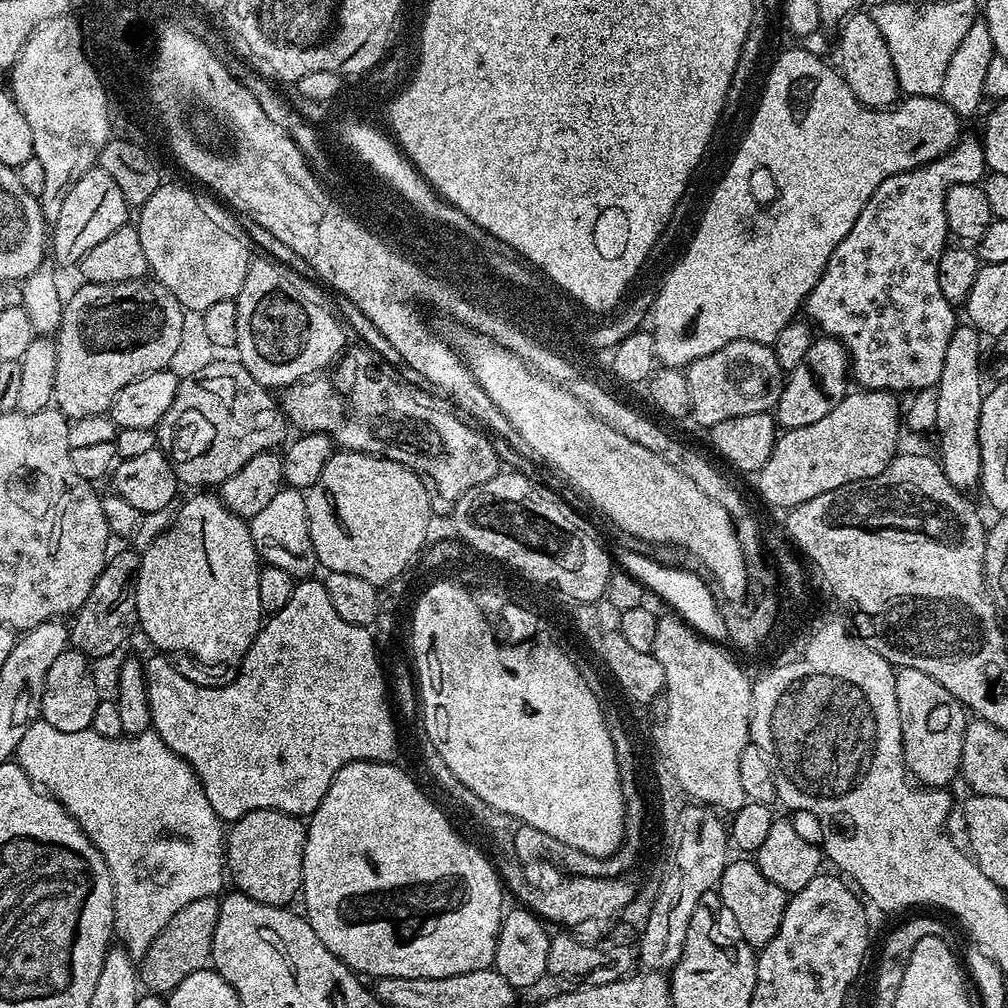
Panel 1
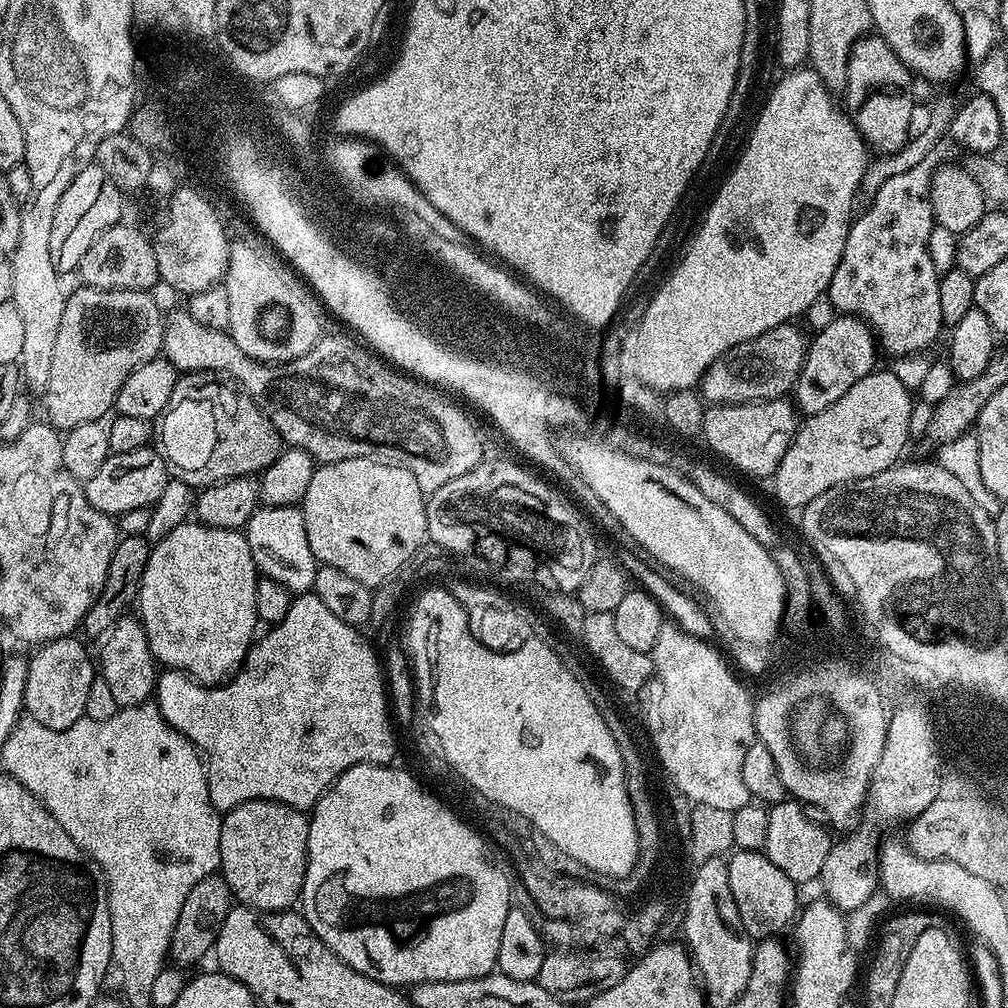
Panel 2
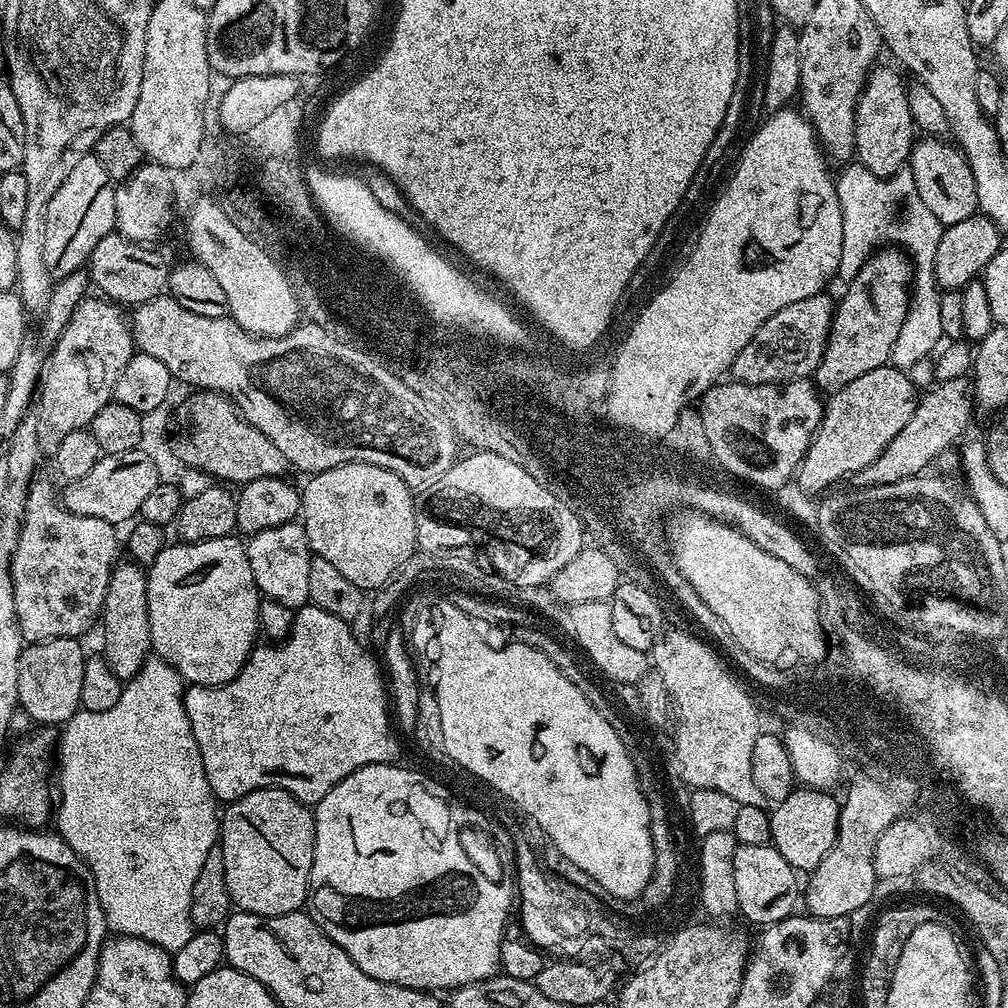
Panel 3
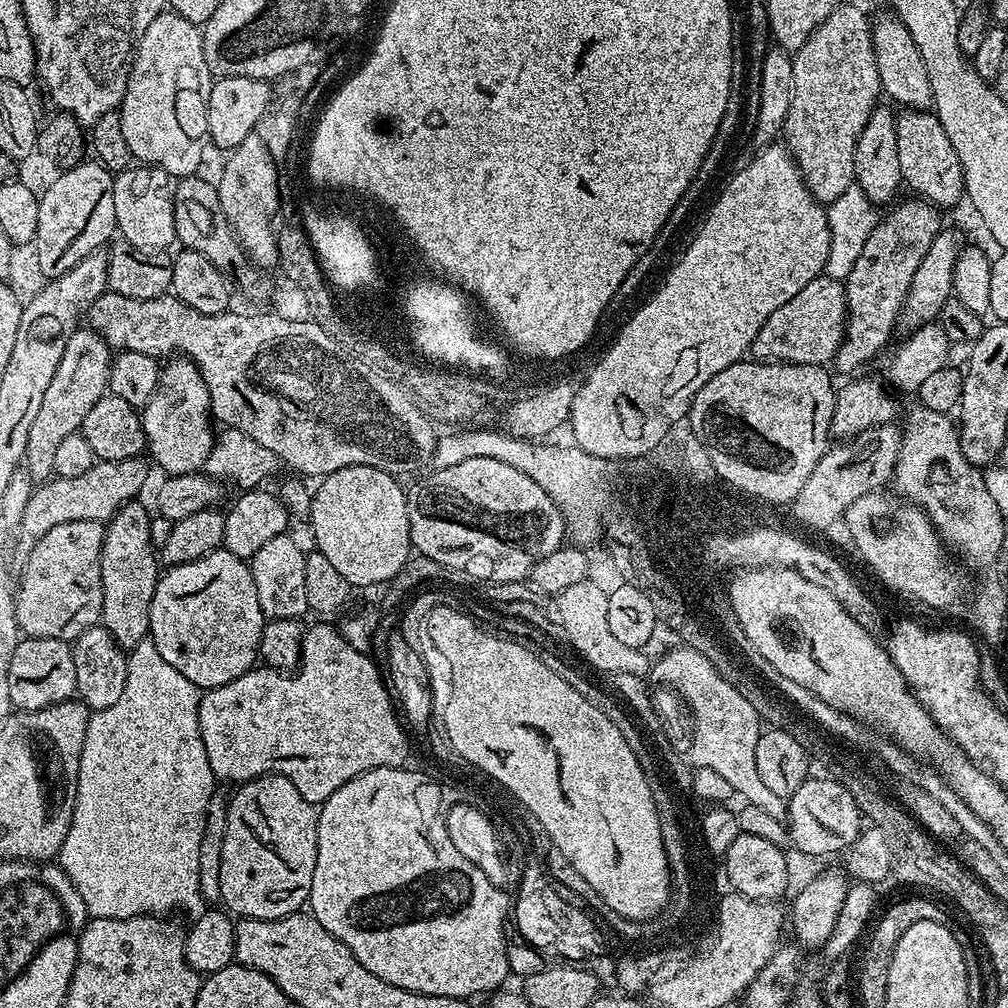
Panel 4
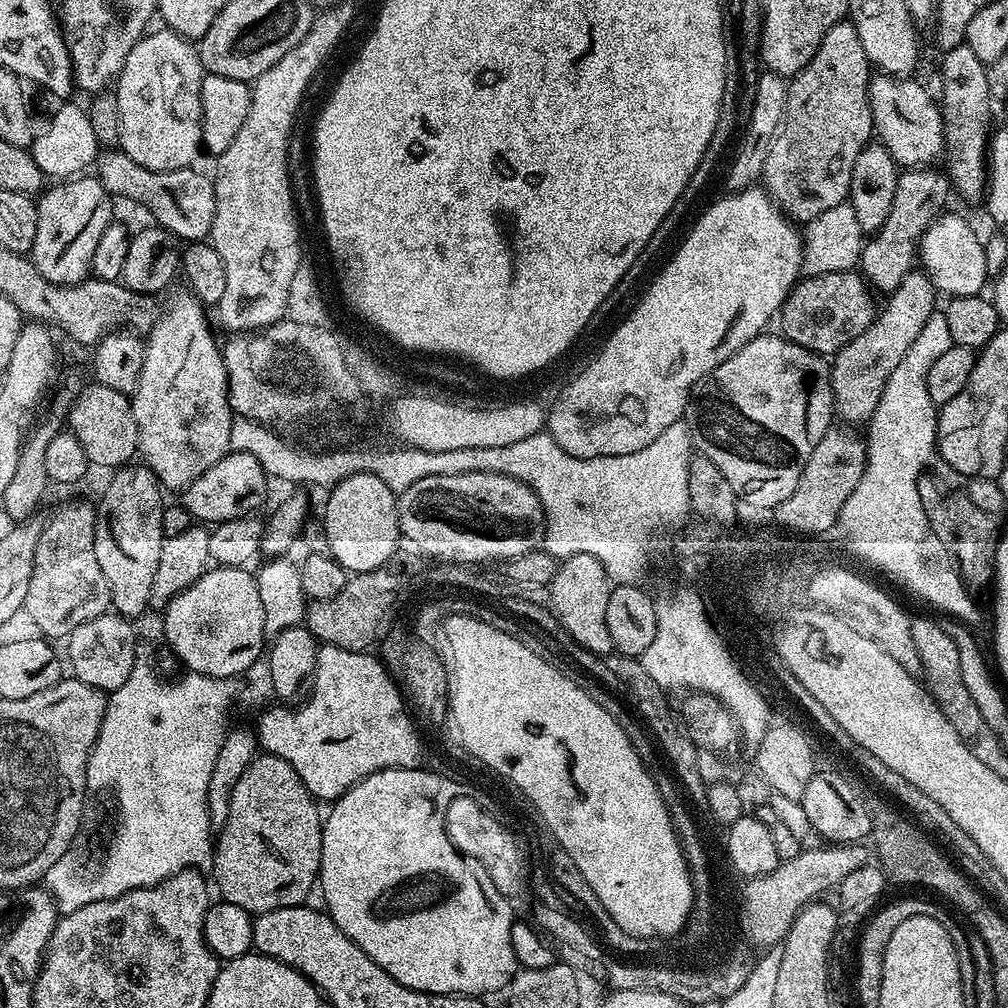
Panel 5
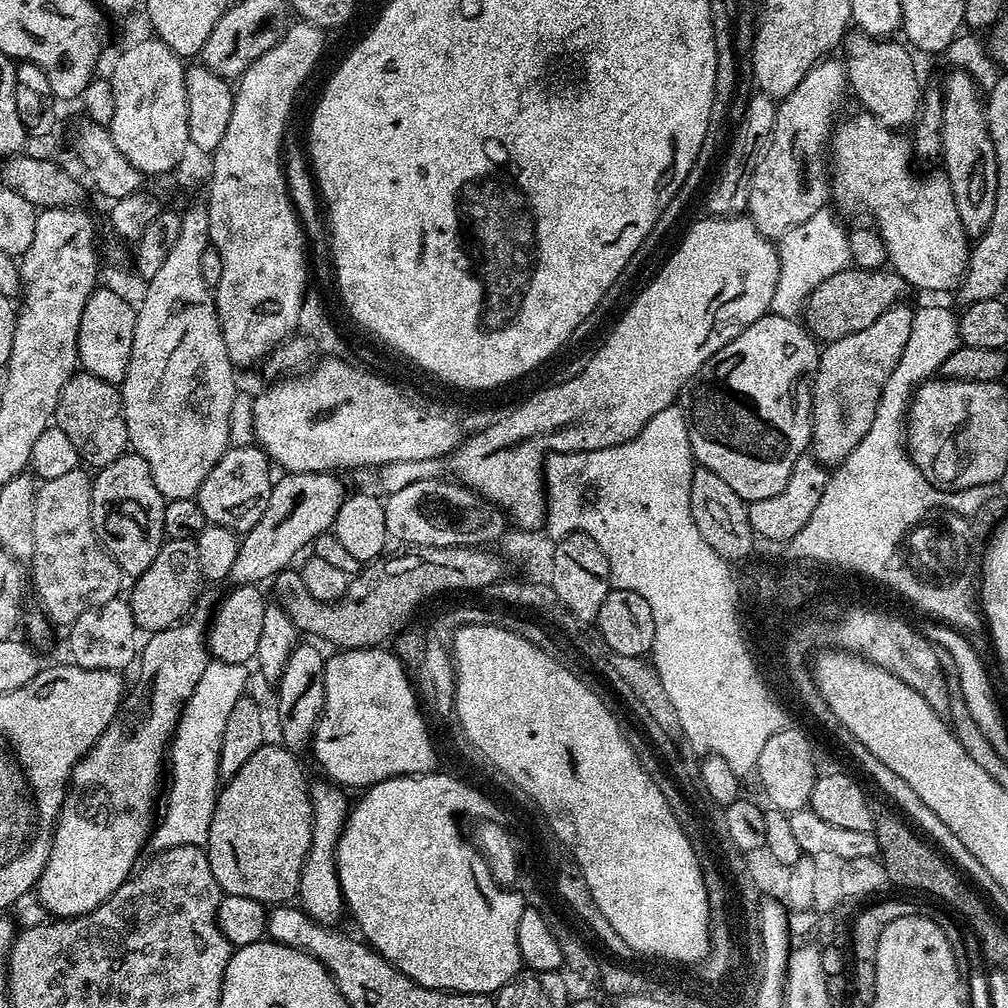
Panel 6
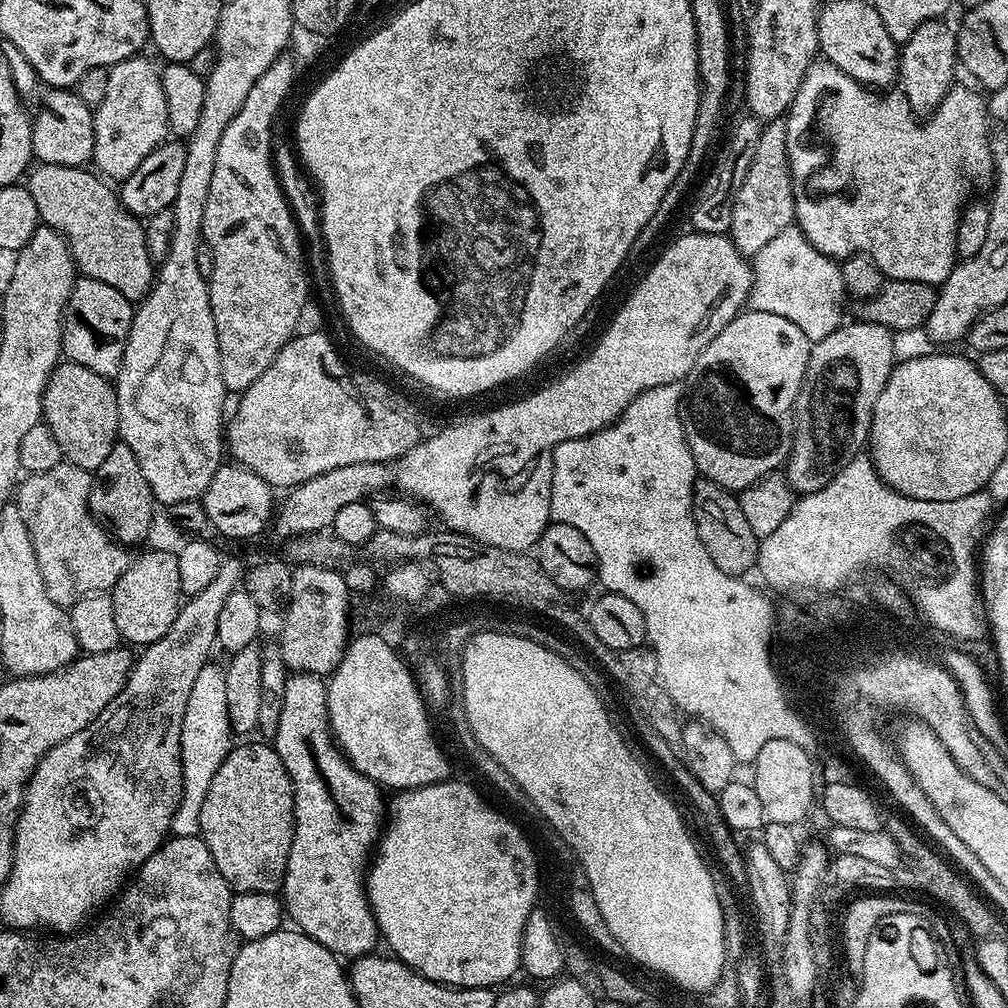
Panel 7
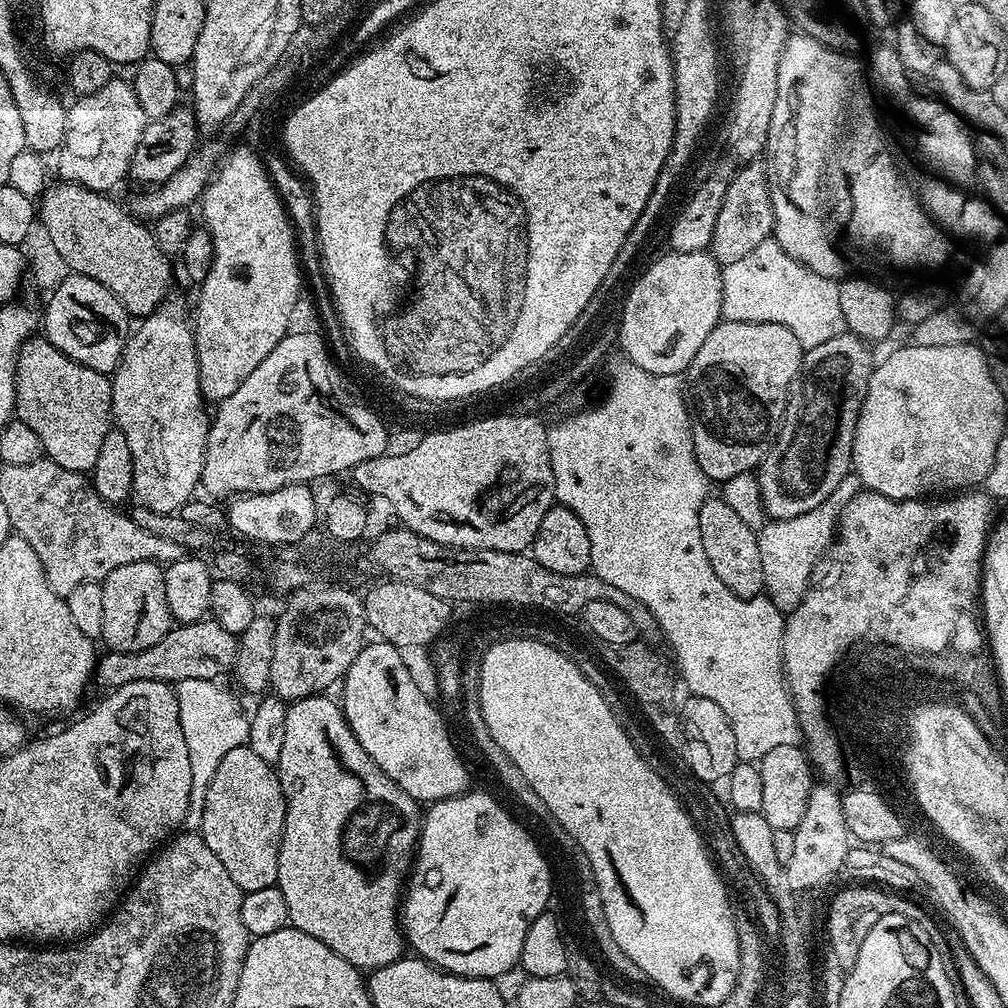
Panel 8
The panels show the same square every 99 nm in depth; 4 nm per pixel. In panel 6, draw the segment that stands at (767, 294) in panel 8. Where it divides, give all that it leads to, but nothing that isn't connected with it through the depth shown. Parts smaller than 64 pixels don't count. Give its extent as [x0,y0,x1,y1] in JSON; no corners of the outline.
[771,206,852,317]

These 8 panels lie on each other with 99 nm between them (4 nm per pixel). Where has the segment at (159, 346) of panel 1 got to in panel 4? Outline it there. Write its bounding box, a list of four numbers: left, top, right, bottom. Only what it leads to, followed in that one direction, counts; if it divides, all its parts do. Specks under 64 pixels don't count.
[23,326,113,482]

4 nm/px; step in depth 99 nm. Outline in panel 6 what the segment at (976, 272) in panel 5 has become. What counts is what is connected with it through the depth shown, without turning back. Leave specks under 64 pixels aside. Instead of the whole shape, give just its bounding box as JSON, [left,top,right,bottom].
[830,111,970,292]

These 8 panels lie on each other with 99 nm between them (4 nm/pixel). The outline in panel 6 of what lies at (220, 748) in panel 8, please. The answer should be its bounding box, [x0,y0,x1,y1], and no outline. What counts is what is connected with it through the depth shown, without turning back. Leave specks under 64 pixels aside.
[154,658,248,852]

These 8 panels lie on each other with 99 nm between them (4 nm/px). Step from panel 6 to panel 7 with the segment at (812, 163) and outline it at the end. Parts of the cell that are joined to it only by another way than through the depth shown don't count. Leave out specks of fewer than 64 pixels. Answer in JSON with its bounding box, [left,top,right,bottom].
[727,118,795,258]

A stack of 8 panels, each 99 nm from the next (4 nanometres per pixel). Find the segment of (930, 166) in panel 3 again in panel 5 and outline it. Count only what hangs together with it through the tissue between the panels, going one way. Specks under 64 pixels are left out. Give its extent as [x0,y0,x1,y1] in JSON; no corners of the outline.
[868,74,945,169]

